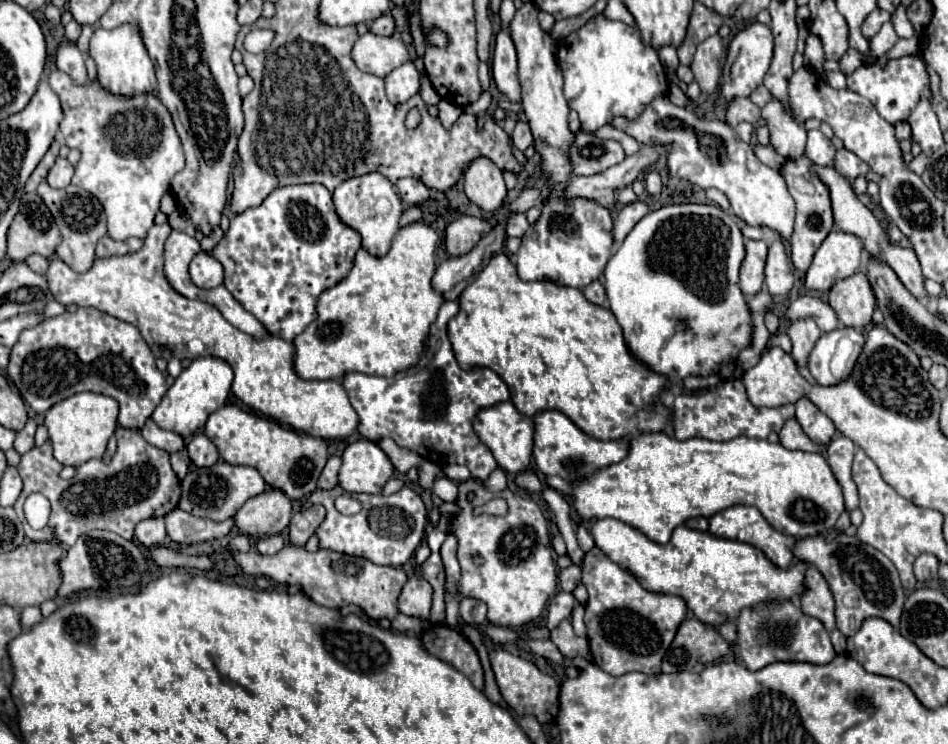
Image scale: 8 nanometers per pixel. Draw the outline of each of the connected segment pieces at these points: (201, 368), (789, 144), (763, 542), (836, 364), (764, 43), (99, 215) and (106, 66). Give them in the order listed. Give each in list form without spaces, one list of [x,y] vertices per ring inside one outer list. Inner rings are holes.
[[[197,357],[189,367],[181,371],[181,375],[175,379],[175,383],[165,391],[161,403],[155,407],[151,419],[167,431],[179,433],[183,439],[189,439],[193,433],[197,433],[207,417],[225,405],[229,391],[233,383],[233,371],[227,361],[219,357]]]
[[[771,101],[769,105],[763,107],[763,119],[767,121],[769,127],[769,145],[787,157],[799,157],[805,153],[805,143],[807,143],[807,133],[805,127],[797,121],[793,121],[779,101]]]
[[[733,505],[733,507],[727,507],[719,513],[715,513],[711,519],[709,519],[709,533],[715,535],[715,537],[723,537],[723,539],[733,539],[733,541],[741,541],[741,543],[749,543],[753,545],[755,549],[763,551],[763,555],[779,569],[787,569],[793,561],[791,557],[791,545],[795,545],[795,539],[793,537],[787,537],[779,531],[775,531],[765,519],[763,515],[759,513],[759,509],[751,507],[751,505]]]
[[[839,327],[823,333],[809,357],[809,373],[819,385],[837,385],[849,379],[865,337],[851,327]]]
[[[753,23],[739,31],[735,39],[729,43],[727,51],[727,61],[723,67],[723,85],[721,85],[721,99],[723,101],[733,101],[735,97],[749,97],[751,91],[763,83],[763,77],[769,69],[773,57],[773,37],[771,29],[761,23]]]
[[[45,181],[37,187],[37,195],[43,199],[43,203],[53,213],[53,217],[59,225],[59,231],[63,235],[63,241],[57,247],[59,259],[65,261],[67,265],[71,265],[71,269],[85,273],[95,261],[97,239],[107,233],[107,219],[105,219],[101,203],[91,193],[87,193],[85,189],[79,189],[75,185],[69,185],[63,189],[51,189]]]
[[[125,23],[115,29],[97,27],[89,41],[89,53],[97,63],[97,77],[105,89],[111,93],[143,93],[143,91],[157,91],[155,69],[149,59],[149,53],[141,39],[141,29],[137,23]]]

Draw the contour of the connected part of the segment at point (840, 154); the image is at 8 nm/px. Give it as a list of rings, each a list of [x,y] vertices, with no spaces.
[[[847,149],[837,151],[837,155],[835,155],[835,167],[847,179],[857,179],[857,177],[865,175],[867,171],[871,171],[865,161],[861,161],[855,153],[851,153]]]

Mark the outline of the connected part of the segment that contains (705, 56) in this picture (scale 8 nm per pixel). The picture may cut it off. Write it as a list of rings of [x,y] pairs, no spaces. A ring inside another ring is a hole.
[[[711,35],[697,47],[697,53],[691,63],[691,71],[705,95],[711,95],[719,89],[719,77],[721,77],[719,57],[721,55],[723,55],[723,41],[719,35]]]

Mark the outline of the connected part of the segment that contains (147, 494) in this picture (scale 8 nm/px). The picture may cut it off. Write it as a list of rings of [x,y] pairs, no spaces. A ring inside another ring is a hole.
[[[117,427],[115,437],[117,453],[111,463],[105,465],[101,459],[91,459],[79,465],[75,477],[71,479],[59,477],[63,465],[53,457],[53,447],[49,441],[41,447],[33,447],[21,457],[17,471],[23,479],[23,491],[13,507],[25,527],[25,535],[31,541],[49,541],[51,527],[55,529],[55,539],[67,545],[73,545],[79,535],[89,533],[91,529],[105,529],[121,535],[123,539],[133,539],[133,531],[139,521],[165,517],[177,507],[181,497],[181,481],[171,469],[169,453],[147,445],[147,441],[139,437],[139,431],[133,429]],[[31,493],[43,493],[51,501],[49,523],[39,531],[31,529],[23,515],[23,501]]]

